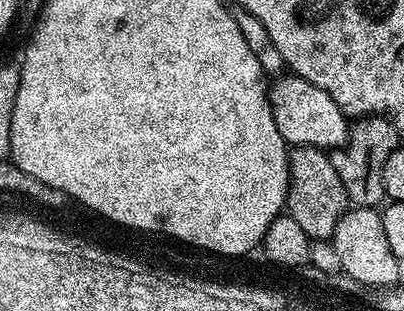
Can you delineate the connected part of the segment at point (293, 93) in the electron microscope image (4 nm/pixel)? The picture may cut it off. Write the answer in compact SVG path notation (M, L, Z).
M287 73L273 79L268 93L276 128L280 128L280 136L291 147L314 146L318 150L332 151L345 146L348 119L324 88L316 88L316 84L308 84L308 80Z

